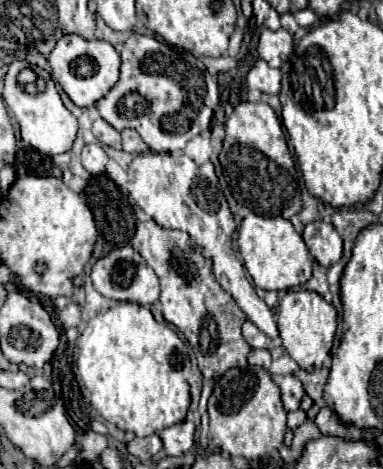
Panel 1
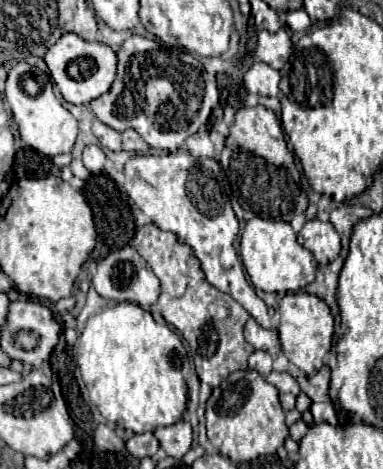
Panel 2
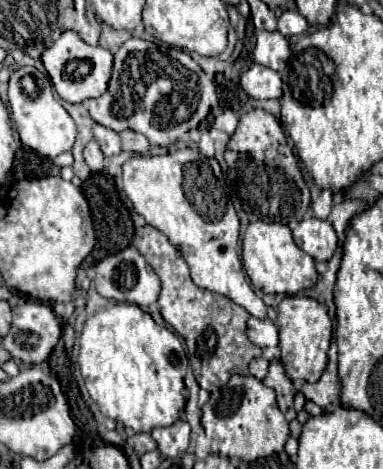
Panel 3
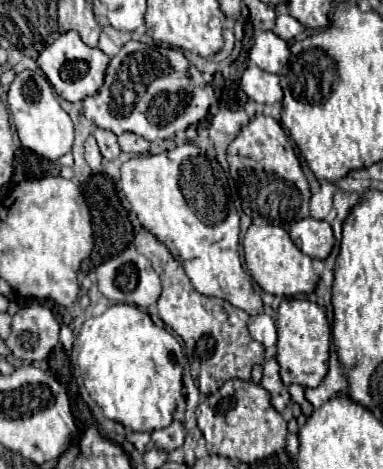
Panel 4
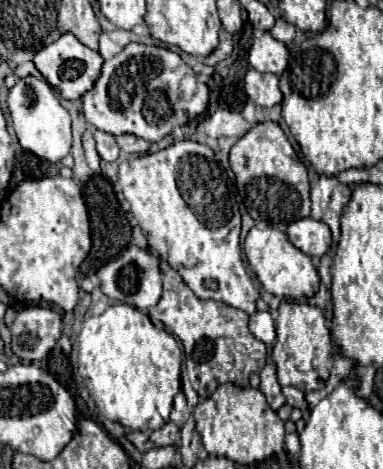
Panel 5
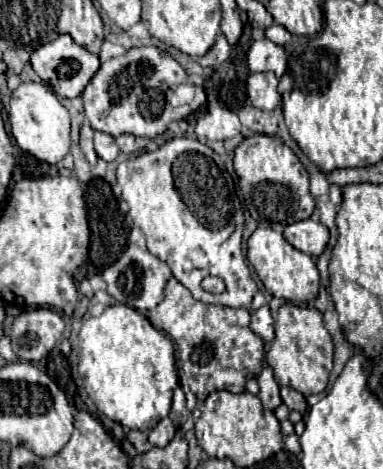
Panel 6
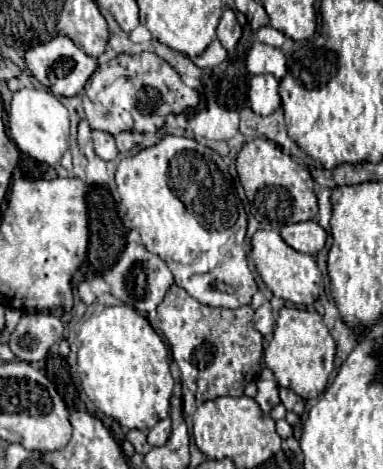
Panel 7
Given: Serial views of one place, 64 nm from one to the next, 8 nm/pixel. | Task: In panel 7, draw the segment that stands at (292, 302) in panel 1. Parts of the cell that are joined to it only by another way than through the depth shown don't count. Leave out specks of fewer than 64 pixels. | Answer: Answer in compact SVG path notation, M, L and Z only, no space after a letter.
M282 308L274 326L274 336L264 350L264 362L274 372L278 386L294 390L300 398L318 398L332 372L336 344L318 312Z

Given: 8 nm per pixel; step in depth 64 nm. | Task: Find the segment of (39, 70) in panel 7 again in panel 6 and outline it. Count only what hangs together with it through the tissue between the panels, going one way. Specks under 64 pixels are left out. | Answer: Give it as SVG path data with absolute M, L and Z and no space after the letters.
M62 34L56 40L36 48L32 52L32 56L30 56L30 64L32 64L34 72L42 78L42 82L46 82L54 90L54 94L60 96L60 98L76 98L76 96L80 96L82 90L86 88L86 84L90 82L90 78L100 68L98 56L94 56L86 48L78 46L68 34Z

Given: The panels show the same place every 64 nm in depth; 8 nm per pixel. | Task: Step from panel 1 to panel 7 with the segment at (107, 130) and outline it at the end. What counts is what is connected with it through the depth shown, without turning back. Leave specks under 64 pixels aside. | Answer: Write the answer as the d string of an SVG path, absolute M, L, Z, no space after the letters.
M94 130L94 132L92 132L92 140L94 140L94 152L96 152L102 160L114 160L114 158L118 156L118 150L116 150L114 136L112 136L112 134Z

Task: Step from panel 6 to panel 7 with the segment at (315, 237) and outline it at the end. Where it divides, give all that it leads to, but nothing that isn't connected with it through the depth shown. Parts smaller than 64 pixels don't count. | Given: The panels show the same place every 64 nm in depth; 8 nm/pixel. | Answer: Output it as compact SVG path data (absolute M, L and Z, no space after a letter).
M314 220L288 224L280 230L280 236L294 250L302 254L312 254L312 256L318 254L326 244L326 232Z

